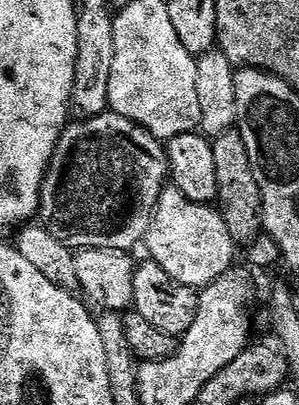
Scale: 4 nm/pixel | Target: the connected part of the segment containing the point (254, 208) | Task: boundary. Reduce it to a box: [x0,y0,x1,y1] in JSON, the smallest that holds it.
[212,130,264,246]

